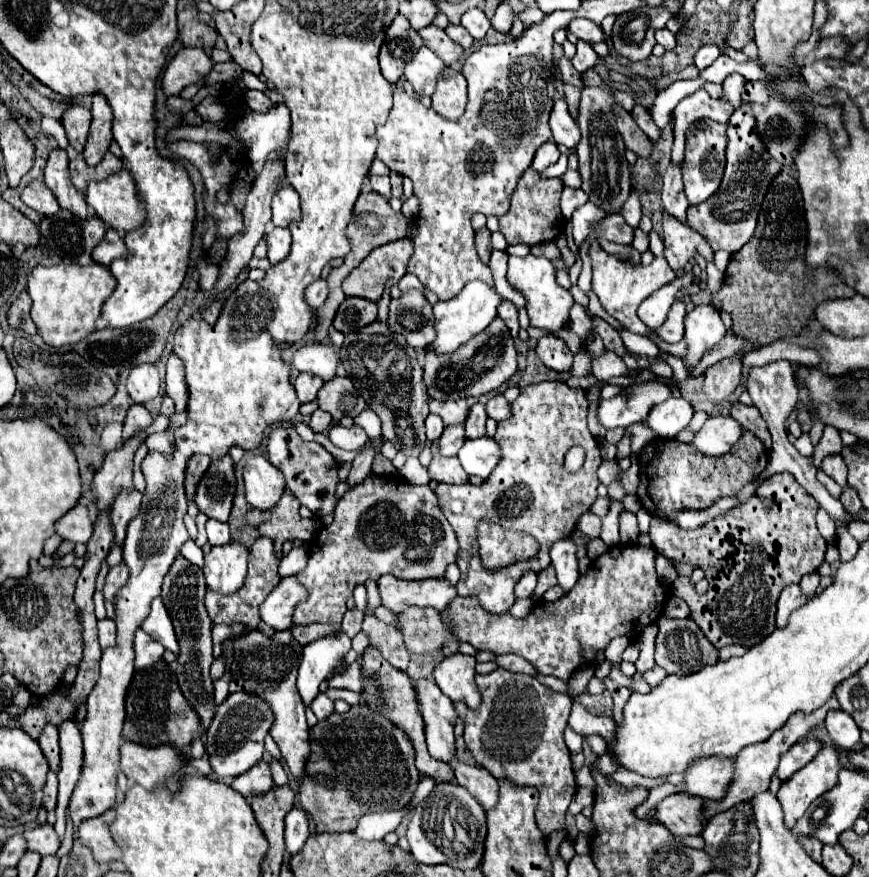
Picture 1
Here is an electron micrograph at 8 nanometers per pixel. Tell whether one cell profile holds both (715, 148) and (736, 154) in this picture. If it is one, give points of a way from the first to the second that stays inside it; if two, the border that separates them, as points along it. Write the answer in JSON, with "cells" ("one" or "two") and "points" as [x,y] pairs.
{"cells":"two","points":[[689,206],[699,205],[707,201],[720,188],[725,166],[727,165],[727,124]]}

